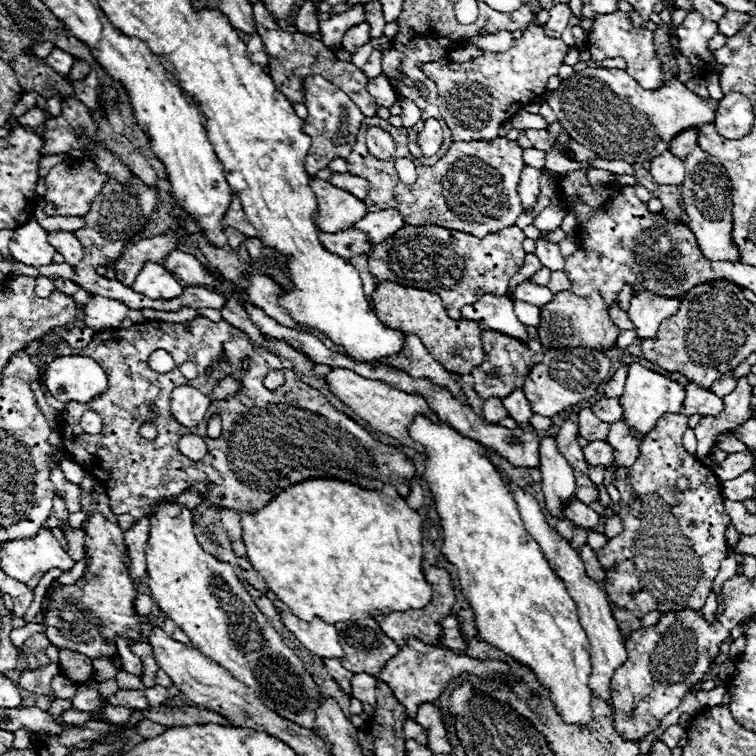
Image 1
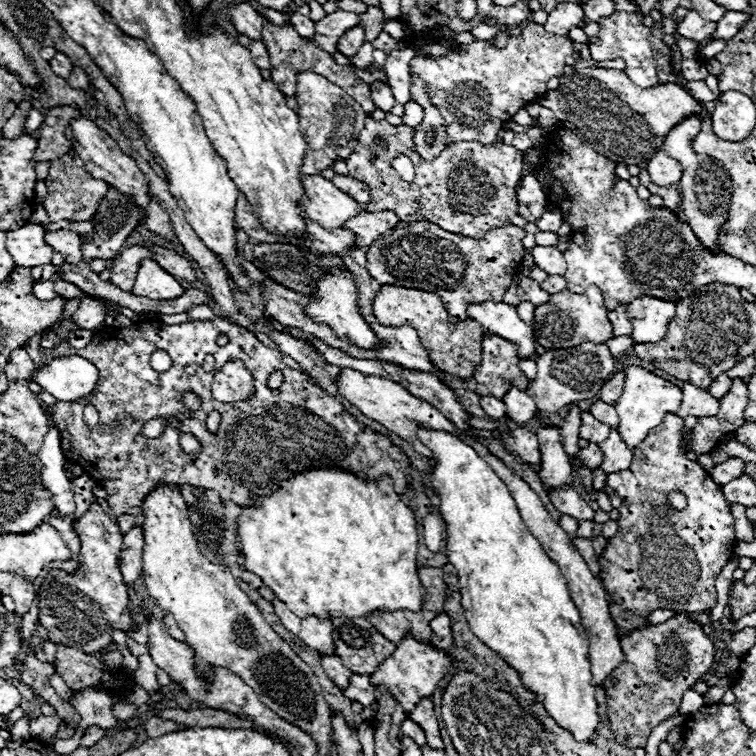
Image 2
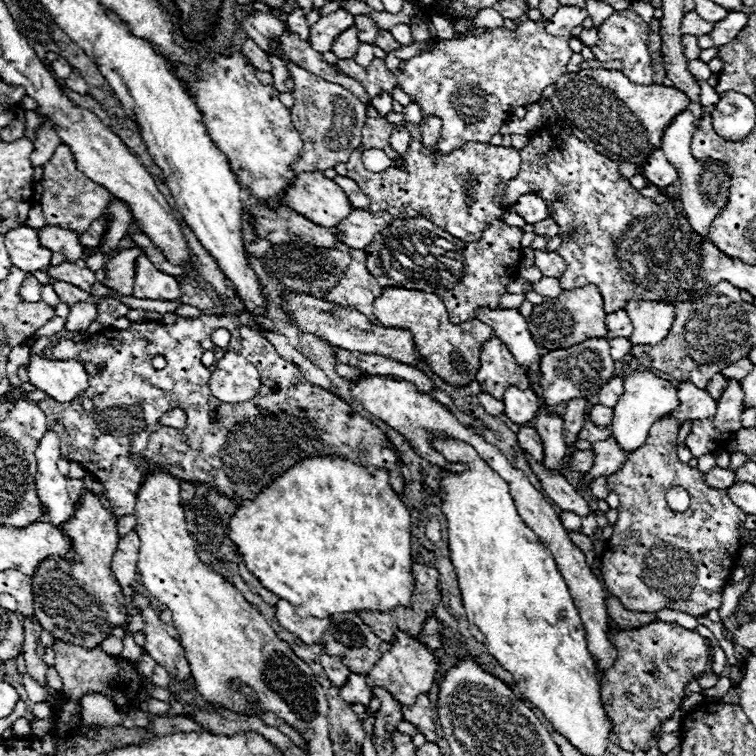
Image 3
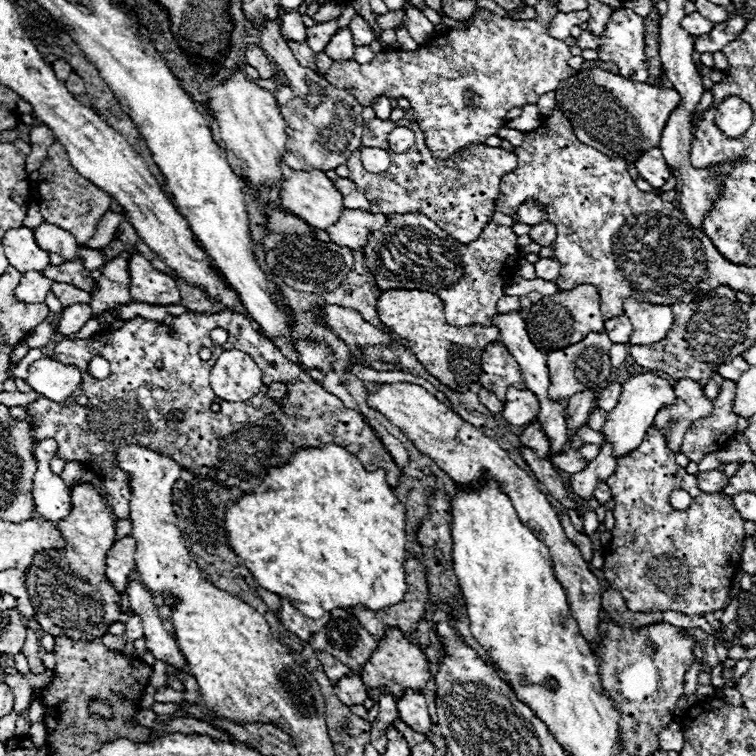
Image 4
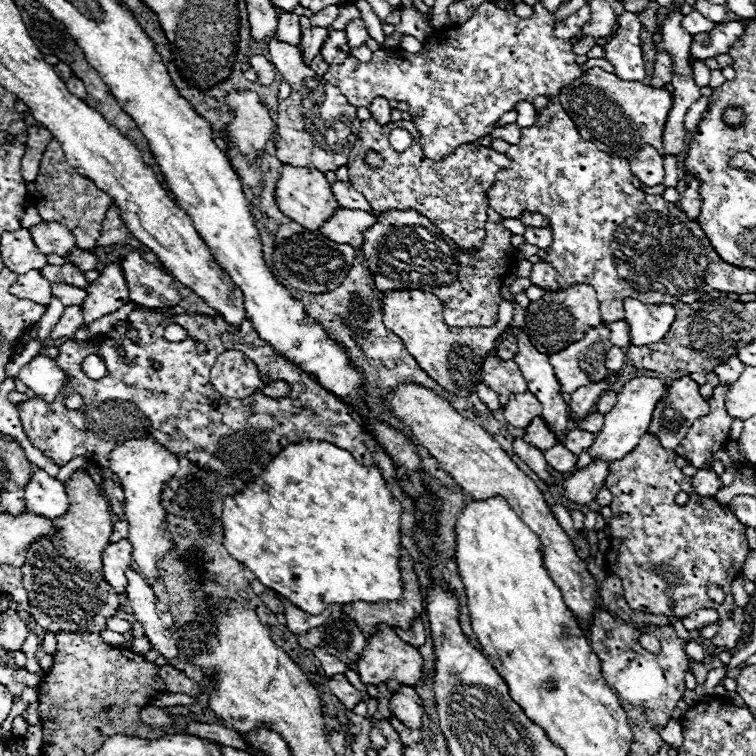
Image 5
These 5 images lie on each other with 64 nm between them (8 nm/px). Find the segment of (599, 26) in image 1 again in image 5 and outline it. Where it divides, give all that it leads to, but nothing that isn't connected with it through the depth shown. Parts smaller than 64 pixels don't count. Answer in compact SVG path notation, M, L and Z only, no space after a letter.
M622 12L618 16L618 32L604 46L604 58L616 68L616 76L622 80L642 82L646 78L640 32L642 24L638 16L634 12Z

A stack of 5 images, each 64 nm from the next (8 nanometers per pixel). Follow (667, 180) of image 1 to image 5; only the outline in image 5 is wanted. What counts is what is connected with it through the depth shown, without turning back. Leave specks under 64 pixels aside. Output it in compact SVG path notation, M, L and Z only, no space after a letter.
M644 146L638 154L630 160L632 174L646 186L658 186L664 182L664 164L662 156L656 148Z

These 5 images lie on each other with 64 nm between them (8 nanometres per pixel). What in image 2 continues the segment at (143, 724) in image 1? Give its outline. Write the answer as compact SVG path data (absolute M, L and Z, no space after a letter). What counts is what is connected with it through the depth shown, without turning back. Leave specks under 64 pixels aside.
M150 718L144 722L144 732L148 734L148 738L156 738L160 734L168 734L168 732L176 732L176 730L182 730L186 726L180 726L176 722L170 722L170 720L160 720L160 718Z

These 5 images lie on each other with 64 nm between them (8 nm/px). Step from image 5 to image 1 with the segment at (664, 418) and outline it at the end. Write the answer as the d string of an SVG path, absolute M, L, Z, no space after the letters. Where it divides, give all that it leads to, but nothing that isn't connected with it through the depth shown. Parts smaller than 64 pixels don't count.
M688 384L686 386L686 398L684 398L684 406L682 406L682 414L692 416L692 414L700 414L700 416L716 416L724 410L724 400L720 396L716 396L714 392L700 388L698 384Z

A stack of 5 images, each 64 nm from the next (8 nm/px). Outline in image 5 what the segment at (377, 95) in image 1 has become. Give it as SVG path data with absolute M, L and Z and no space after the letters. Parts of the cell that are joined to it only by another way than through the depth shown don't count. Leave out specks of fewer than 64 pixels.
M374 98L374 102L370 104L370 114L372 114L372 118L376 118L380 124L388 124L390 122L390 112L392 112L392 108L390 108L390 104L388 104L388 100L386 98Z

